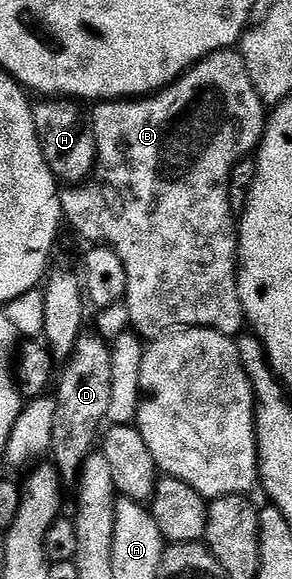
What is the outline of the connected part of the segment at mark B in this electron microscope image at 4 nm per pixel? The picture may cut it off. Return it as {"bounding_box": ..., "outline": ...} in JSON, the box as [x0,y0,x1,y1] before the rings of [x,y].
{"bounding_box":[60,48,266,340],"outline":[[[229,48],[219,50],[210,56],[206,56],[201,62],[195,64],[184,73],[177,82],[171,82],[164,89],[156,91],[142,98],[133,98],[131,100],[117,100],[114,102],[101,102],[93,105],[90,110],[90,121],[92,123],[92,131],[94,132],[94,140],[96,141],[96,169],[94,176],[89,178],[87,182],[71,188],[64,188],[60,191],[60,213],[63,221],[68,222],[88,241],[88,244],[99,244],[101,246],[109,246],[114,252],[118,252],[118,260],[122,260],[122,264],[126,268],[126,296],[123,305],[128,306],[128,318],[132,321],[131,329],[139,334],[141,339],[151,340],[160,337],[161,334],[183,328],[186,326],[201,326],[202,328],[210,328],[214,332],[222,332],[229,336],[236,336],[241,333],[240,329],[245,329],[246,319],[244,309],[240,303],[240,293],[238,292],[238,284],[236,283],[236,275],[238,273],[238,222],[230,210],[230,200],[228,199],[228,185],[230,185],[230,176],[234,172],[234,168],[240,162],[240,159],[247,158],[259,147],[260,140],[264,136],[264,127],[266,125],[266,104],[258,96],[258,92],[254,88],[254,84],[250,80],[250,72],[246,72],[246,64],[242,60],[242,56],[235,49]]]}

